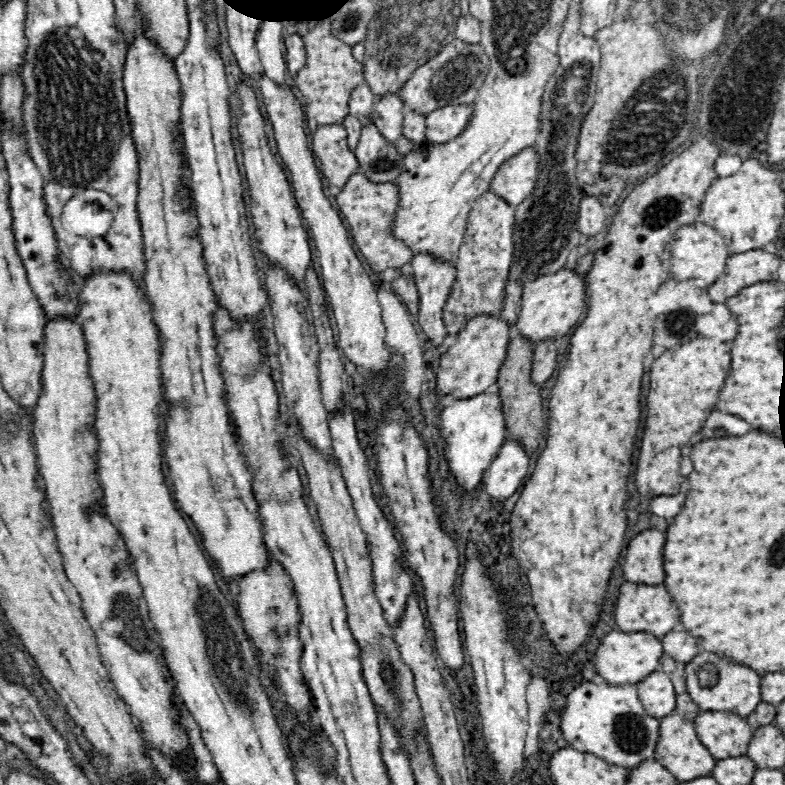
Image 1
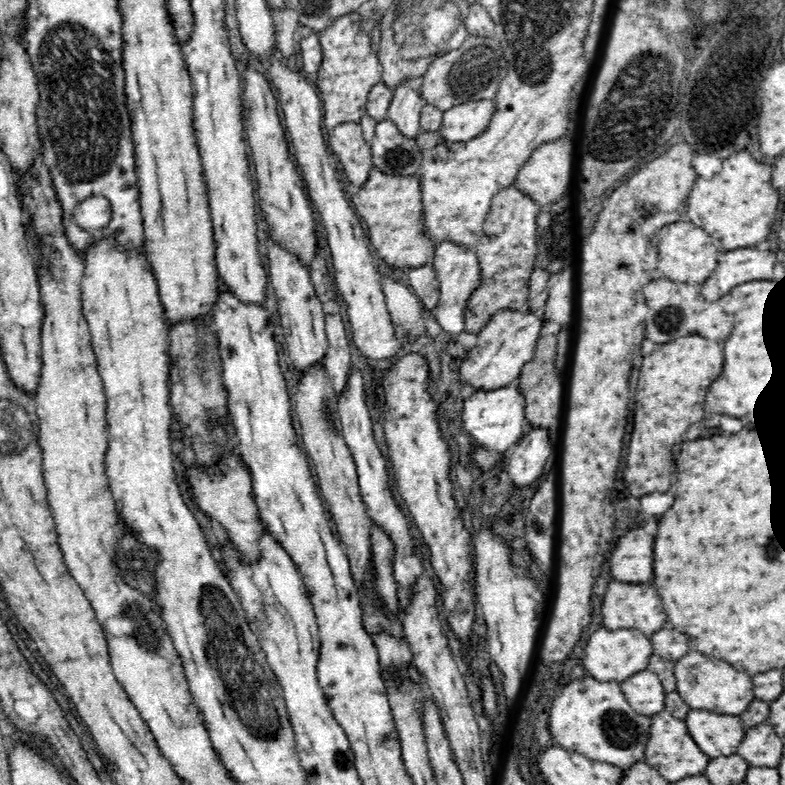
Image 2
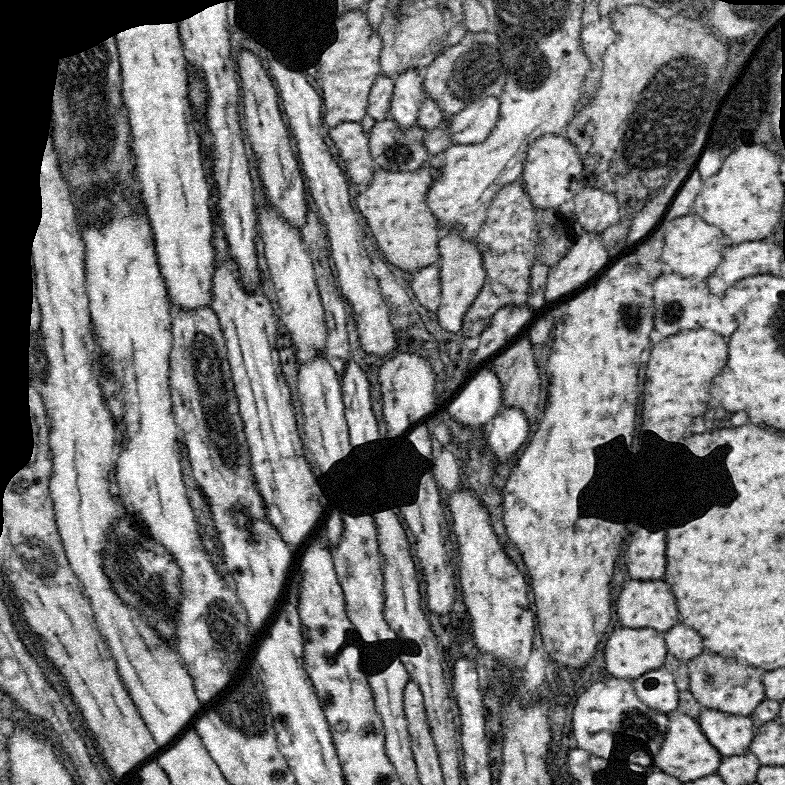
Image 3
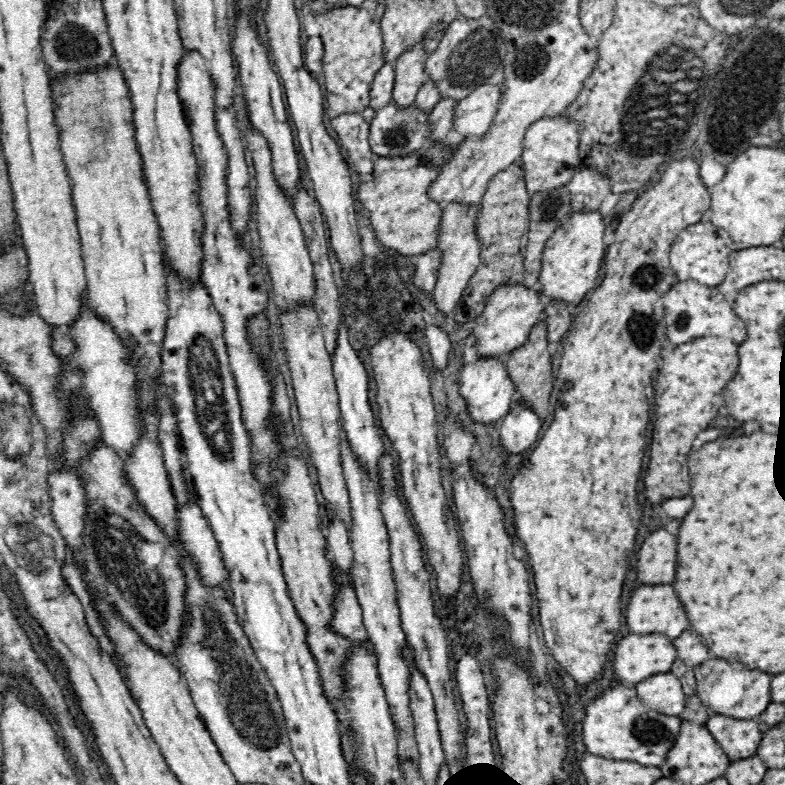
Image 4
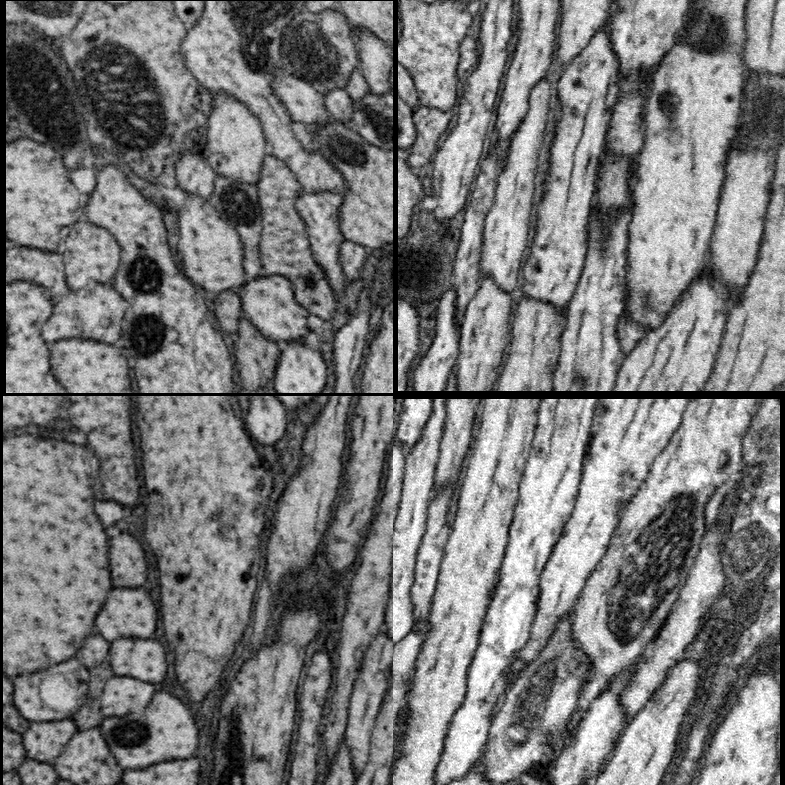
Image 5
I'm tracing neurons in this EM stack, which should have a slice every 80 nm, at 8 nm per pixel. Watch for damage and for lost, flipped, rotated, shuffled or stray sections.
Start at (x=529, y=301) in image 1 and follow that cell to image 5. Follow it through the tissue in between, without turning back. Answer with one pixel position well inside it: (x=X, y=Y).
(x=211, y=254)

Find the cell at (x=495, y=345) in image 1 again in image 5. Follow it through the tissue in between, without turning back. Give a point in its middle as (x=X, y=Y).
(x=268, y=303)

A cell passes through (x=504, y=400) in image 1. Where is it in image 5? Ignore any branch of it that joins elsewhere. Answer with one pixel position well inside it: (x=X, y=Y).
(x=257, y=358)

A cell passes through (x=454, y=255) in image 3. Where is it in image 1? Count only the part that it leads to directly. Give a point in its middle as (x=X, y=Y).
(x=434, y=279)

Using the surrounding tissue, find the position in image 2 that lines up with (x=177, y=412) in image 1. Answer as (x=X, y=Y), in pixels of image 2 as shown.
(x=181, y=413)

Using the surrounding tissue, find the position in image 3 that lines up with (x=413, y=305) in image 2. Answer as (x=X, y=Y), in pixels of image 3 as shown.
(x=410, y=311)

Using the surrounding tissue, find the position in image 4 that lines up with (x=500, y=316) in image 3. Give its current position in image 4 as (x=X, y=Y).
(x=488, y=305)

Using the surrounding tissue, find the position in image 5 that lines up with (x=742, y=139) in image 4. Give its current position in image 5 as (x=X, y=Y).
(x=48, y=140)

